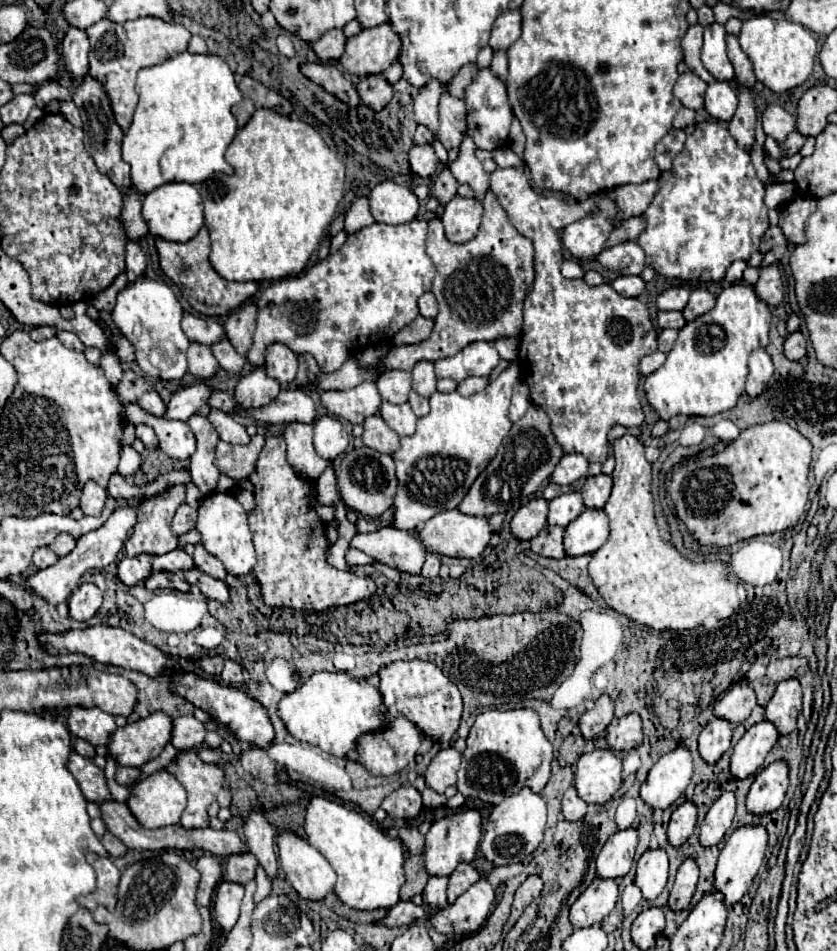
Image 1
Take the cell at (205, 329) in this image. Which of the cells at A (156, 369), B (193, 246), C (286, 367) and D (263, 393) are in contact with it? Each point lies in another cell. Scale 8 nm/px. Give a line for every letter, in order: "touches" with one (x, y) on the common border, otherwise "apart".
A: touches (183, 327)
B: touches (203, 316)
C: apart
D: apart

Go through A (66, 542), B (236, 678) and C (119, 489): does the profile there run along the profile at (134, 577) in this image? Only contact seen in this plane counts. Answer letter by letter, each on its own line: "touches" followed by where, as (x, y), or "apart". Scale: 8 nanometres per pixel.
A: apart
B: apart
C: apart

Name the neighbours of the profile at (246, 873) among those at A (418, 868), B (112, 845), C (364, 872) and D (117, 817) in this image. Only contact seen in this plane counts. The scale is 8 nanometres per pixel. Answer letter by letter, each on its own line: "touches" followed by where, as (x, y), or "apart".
A: apart
B: apart
C: apart
D: touches (235, 852)

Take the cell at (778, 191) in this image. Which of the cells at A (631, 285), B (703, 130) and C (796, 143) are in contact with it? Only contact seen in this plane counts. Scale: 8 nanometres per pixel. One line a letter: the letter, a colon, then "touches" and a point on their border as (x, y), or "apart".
A: apart
B: touches (766, 206)
C: apart

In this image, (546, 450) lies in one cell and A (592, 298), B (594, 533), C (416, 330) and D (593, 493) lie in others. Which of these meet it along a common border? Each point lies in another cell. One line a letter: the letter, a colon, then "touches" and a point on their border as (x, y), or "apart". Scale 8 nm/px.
A: touches (549, 425)
B: apart
C: apart
D: apart

